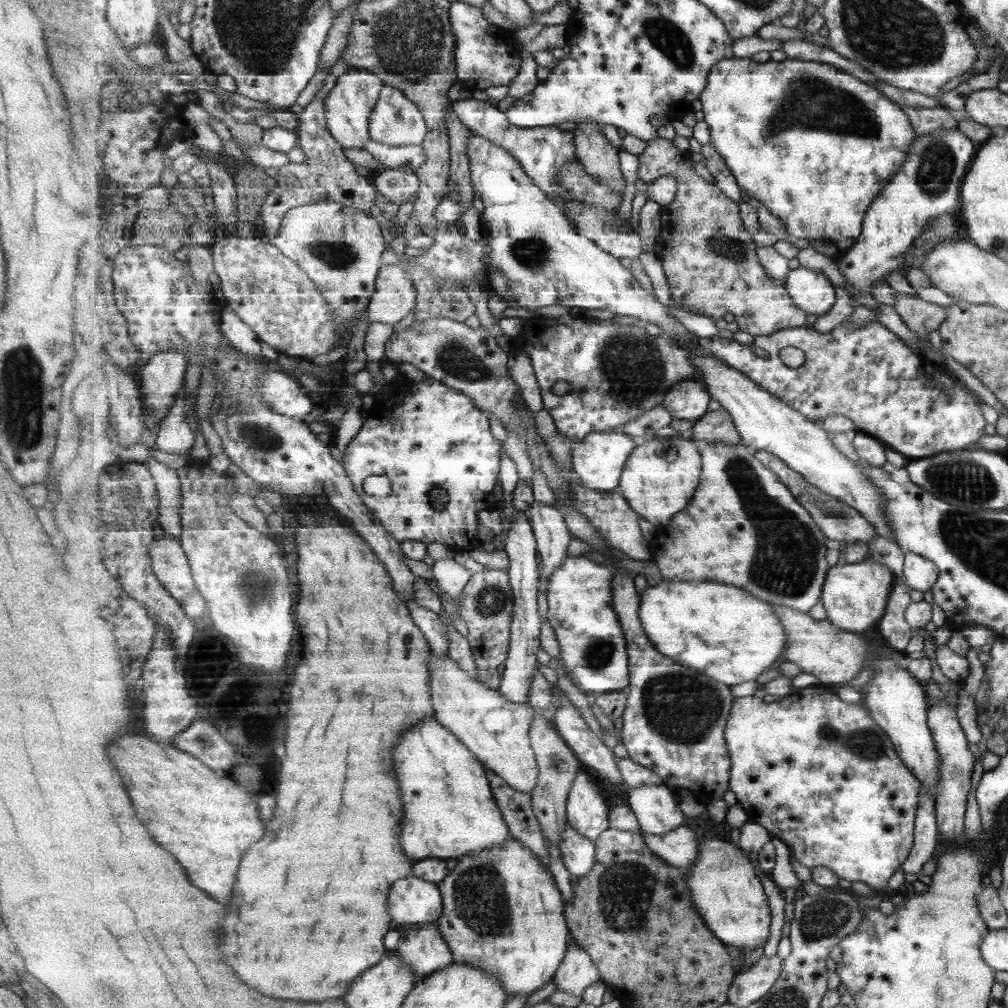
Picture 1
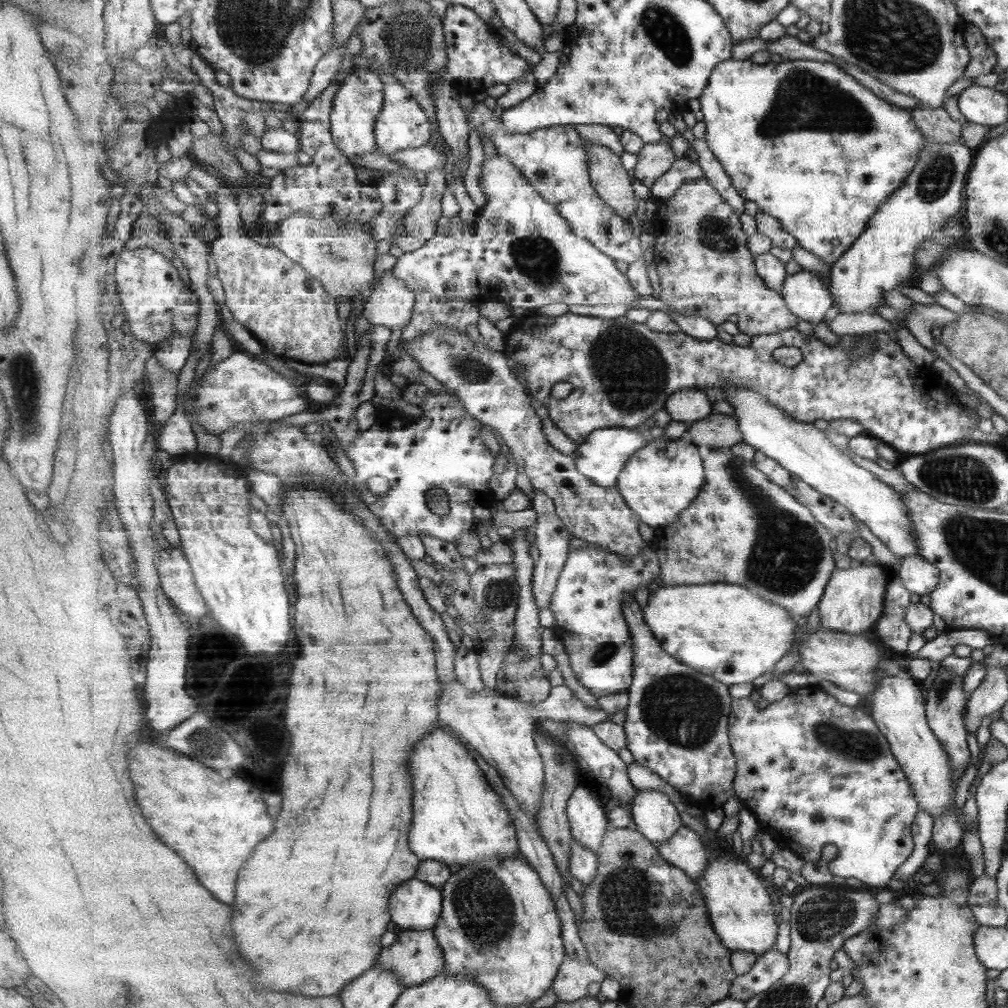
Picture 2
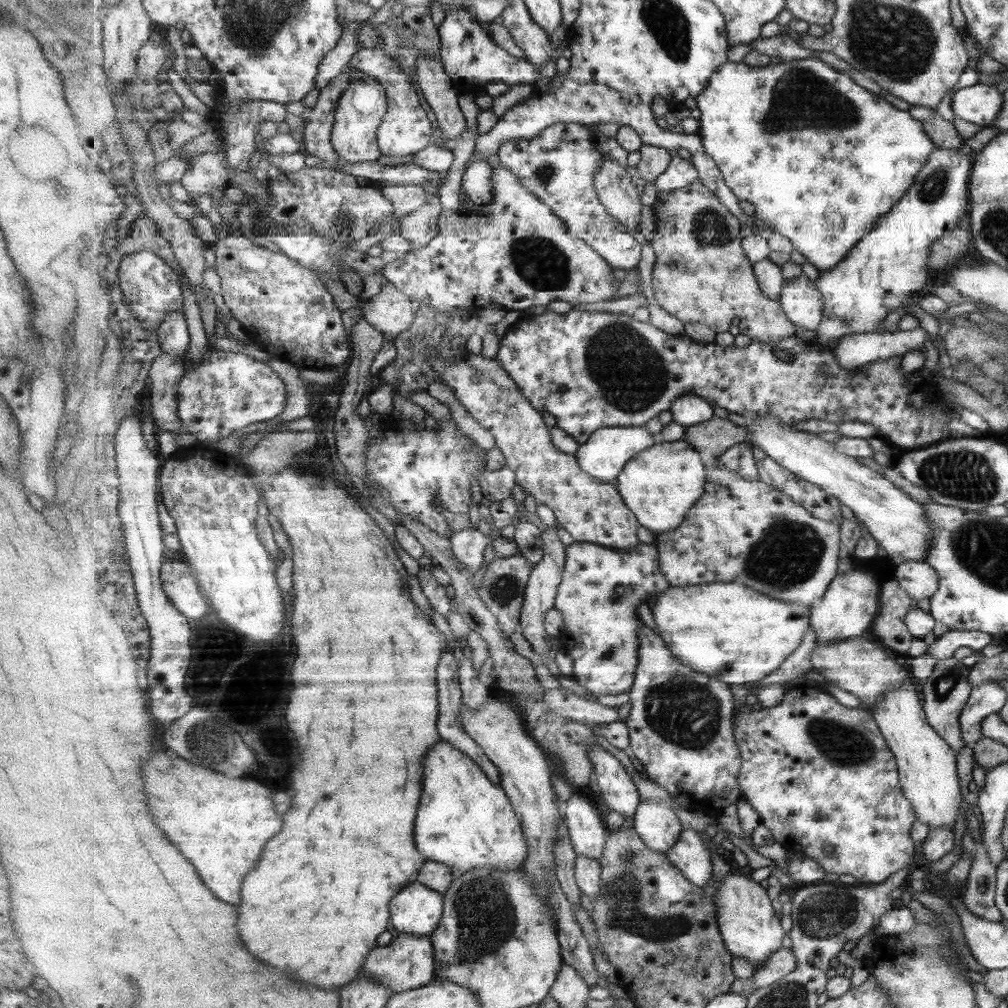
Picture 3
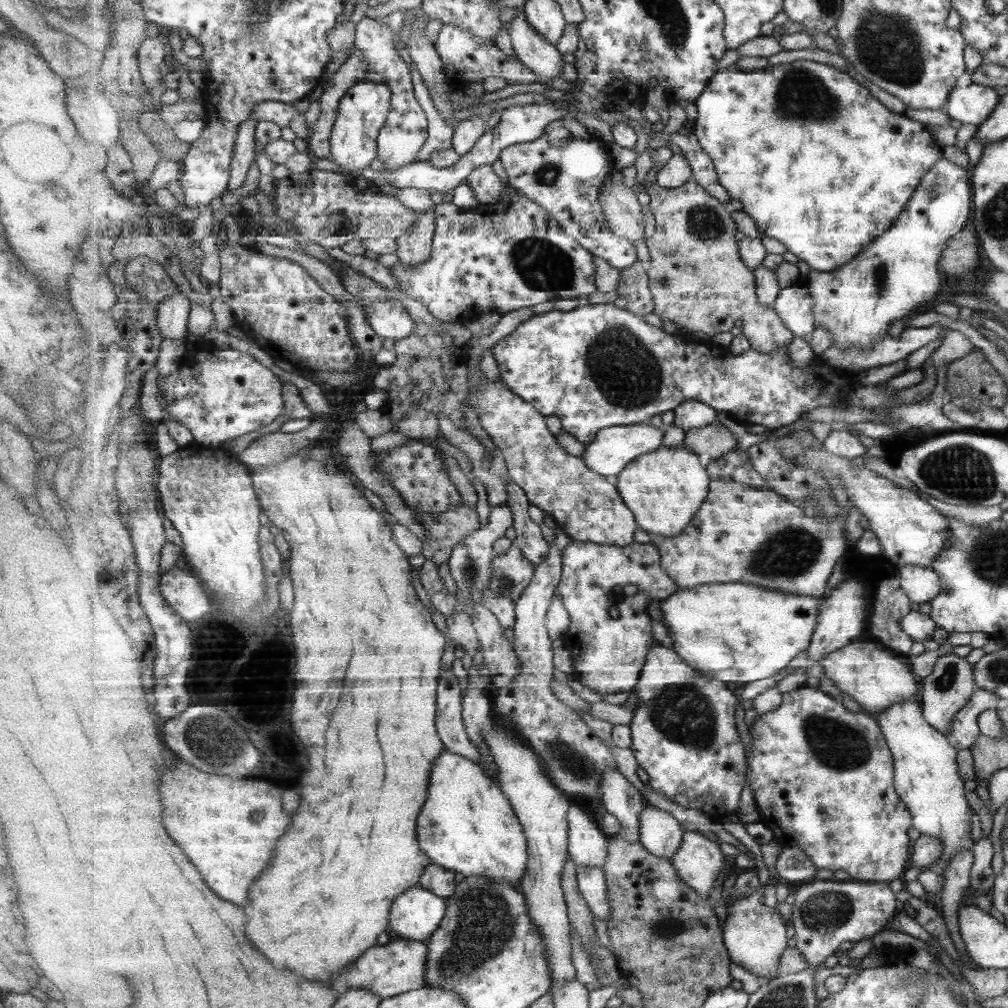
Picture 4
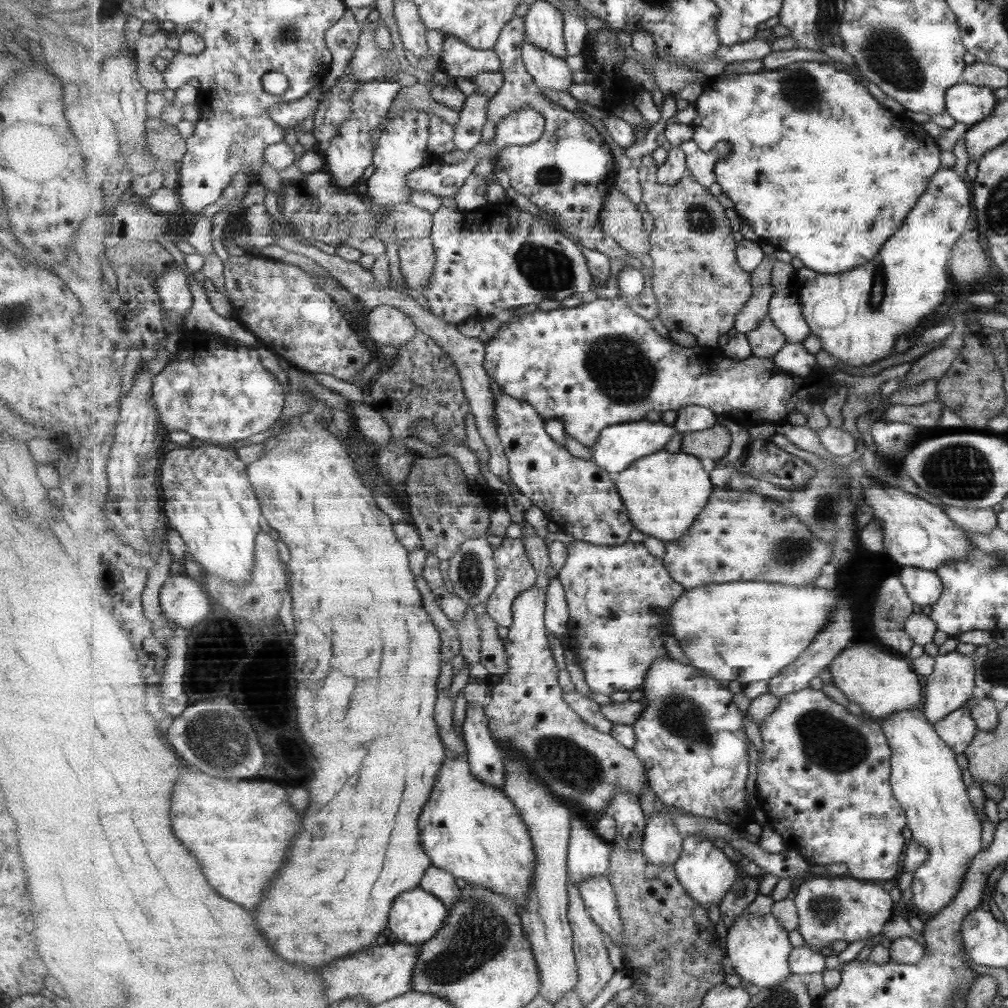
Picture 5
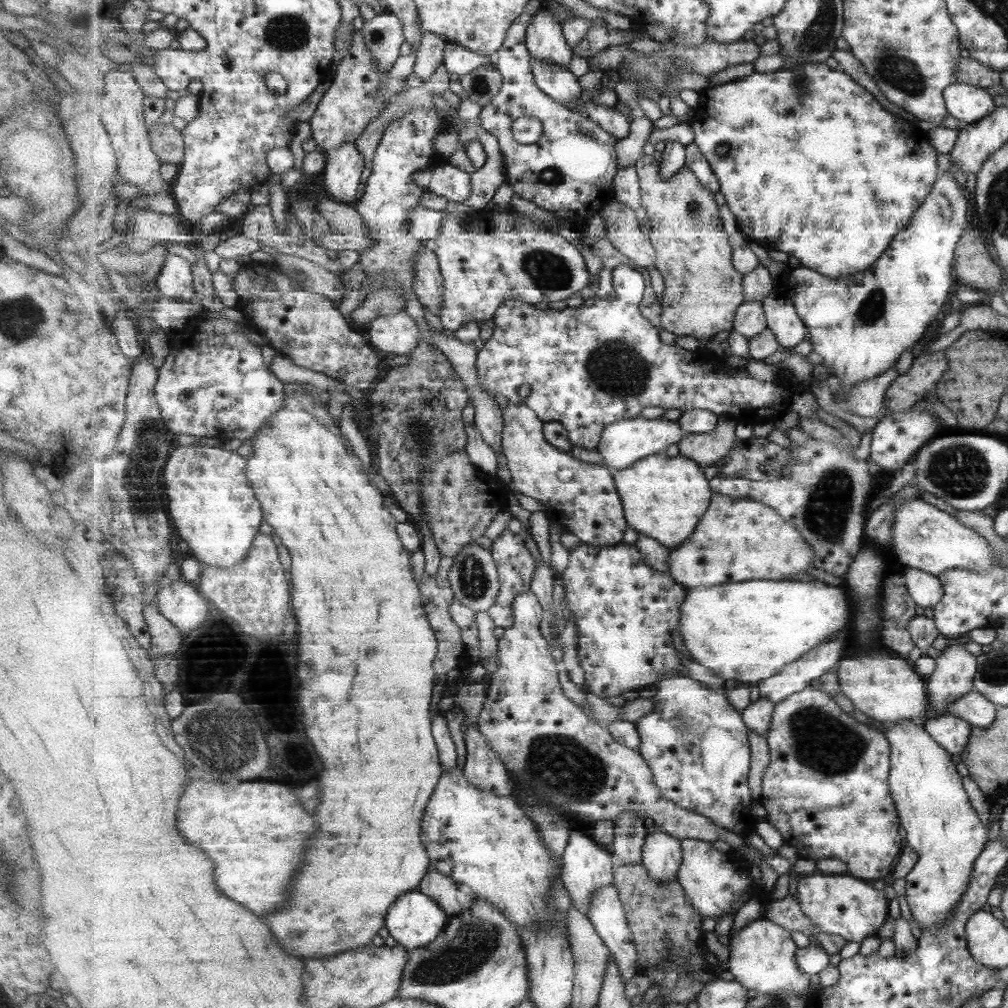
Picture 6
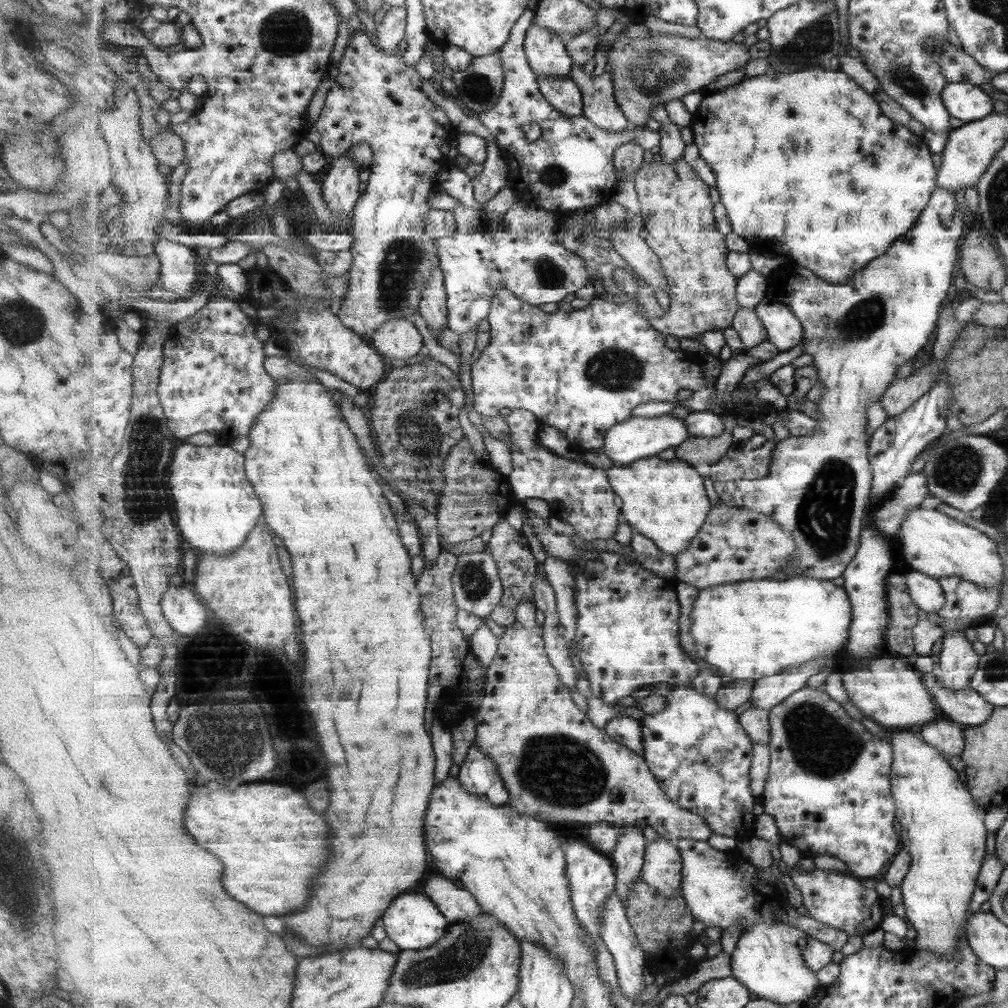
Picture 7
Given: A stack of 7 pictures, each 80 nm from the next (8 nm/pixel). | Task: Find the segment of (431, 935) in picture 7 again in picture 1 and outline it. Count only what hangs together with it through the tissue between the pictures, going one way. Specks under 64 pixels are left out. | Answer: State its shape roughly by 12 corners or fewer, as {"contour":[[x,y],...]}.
{"contour":[[413,874],[393,885],[388,907],[398,924],[444,915],[440,886]]}

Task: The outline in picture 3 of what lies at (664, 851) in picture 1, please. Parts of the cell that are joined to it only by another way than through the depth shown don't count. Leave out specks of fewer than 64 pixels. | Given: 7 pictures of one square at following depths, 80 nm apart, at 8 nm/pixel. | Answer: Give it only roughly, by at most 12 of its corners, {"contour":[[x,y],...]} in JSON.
{"contour":[[683,831],[668,860],[697,887],[713,881],[713,852]]}

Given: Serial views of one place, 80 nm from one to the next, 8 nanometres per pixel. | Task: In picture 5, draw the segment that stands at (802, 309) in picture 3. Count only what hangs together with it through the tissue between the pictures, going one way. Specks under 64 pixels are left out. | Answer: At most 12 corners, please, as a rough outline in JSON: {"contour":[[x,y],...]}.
{"contour":[[791,287],[773,293],[768,316],[787,337],[812,333]]}

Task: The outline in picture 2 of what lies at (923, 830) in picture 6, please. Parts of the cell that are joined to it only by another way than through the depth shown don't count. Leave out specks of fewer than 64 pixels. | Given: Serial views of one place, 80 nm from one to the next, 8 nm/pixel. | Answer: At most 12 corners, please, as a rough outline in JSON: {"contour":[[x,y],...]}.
{"contour":[[885,677],[872,717],[919,810],[950,808],[952,765],[911,678]]}

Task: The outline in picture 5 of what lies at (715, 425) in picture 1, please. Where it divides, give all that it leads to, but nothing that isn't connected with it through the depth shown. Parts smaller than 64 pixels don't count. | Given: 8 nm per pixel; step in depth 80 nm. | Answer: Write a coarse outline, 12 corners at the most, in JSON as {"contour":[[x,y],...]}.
{"contour":[[725,426],[684,433],[682,452],[717,462],[731,448]]}

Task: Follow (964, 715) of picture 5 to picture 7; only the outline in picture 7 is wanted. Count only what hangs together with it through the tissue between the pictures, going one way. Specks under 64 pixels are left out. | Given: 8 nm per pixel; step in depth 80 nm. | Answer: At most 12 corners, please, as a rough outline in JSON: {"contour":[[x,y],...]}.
{"contour":[[942,718],[917,731],[951,759],[964,750],[963,725]]}

